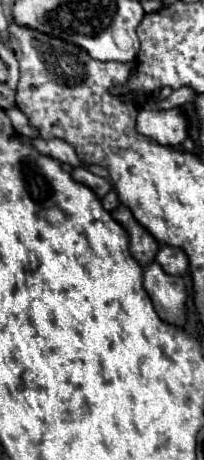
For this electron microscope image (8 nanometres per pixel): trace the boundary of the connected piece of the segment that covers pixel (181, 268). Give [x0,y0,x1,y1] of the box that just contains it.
[156,247,188,275]

